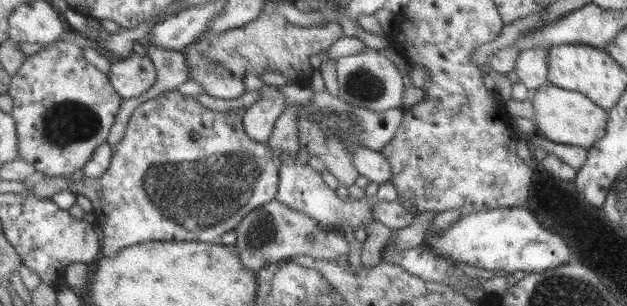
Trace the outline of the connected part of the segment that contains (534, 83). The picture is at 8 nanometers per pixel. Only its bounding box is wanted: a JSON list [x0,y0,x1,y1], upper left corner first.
[514,47,549,94]

